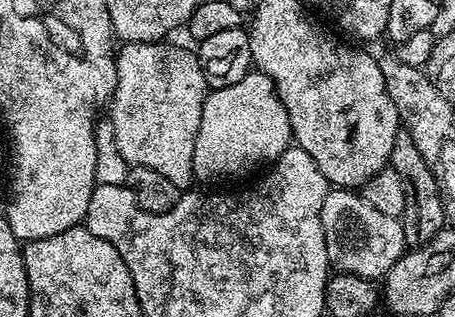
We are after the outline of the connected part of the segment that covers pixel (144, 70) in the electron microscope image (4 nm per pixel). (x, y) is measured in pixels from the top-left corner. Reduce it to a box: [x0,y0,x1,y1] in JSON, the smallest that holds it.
[108,41,208,191]

